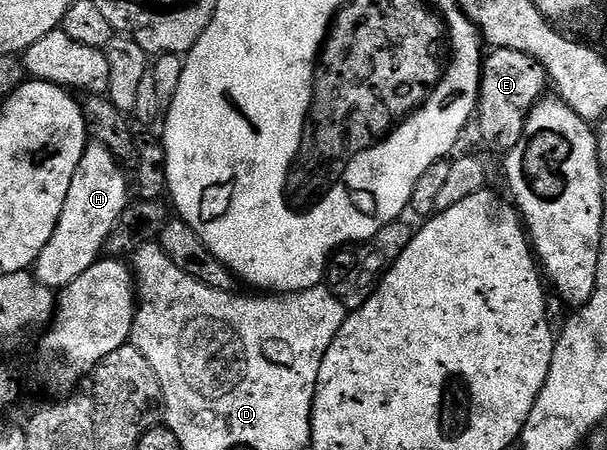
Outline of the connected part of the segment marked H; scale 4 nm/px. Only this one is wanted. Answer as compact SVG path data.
M93 143L86 148L71 179L71 191L67 191L59 223L47 247L43 247L37 257L35 276L40 285L60 291L75 279L79 279L102 256L105 241L131 202L129 185L120 168L122 166L106 145Z

